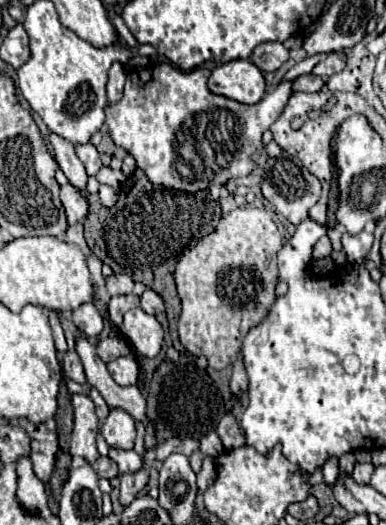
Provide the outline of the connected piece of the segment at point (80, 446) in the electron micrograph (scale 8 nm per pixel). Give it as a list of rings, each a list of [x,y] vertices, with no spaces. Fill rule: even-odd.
[[[83,393],[73,395],[71,403],[75,409],[75,425],[73,425],[69,452],[71,455],[85,457],[89,463],[93,463],[99,457],[97,447],[95,447],[95,437],[97,437],[97,427],[99,427],[95,405]]]

